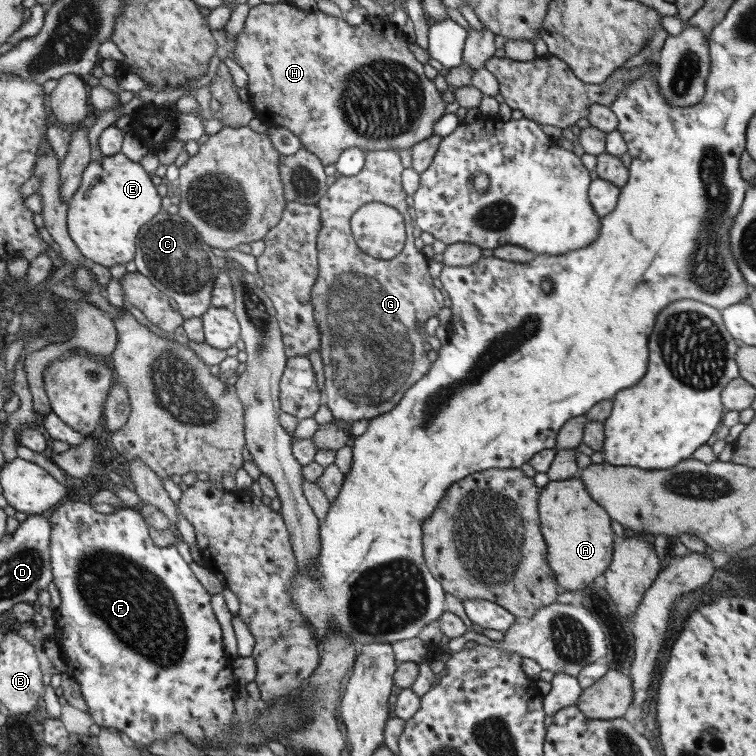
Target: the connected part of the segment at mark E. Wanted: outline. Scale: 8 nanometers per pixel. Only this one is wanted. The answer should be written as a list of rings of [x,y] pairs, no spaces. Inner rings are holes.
[[[123,153],[100,158],[95,156],[84,169],[80,186],[68,203],[67,229],[79,251],[92,262],[106,267],[134,260],[139,230],[162,210],[161,197],[165,188],[158,181],[158,178],[146,172],[139,163],[129,160]]]

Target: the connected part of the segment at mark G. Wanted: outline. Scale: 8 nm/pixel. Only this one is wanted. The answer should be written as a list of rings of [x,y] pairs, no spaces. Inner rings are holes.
[[[368,151],[362,170],[354,176],[342,175],[336,179],[316,204],[321,210],[321,229],[317,238],[319,271],[317,281],[312,287],[311,299],[321,334],[319,353],[323,358],[325,376],[323,402],[330,408],[333,418],[346,426],[354,421],[372,419],[390,412],[400,402],[404,393],[430,370],[433,363],[424,350],[425,337],[416,331],[415,322],[426,322],[431,316],[437,316],[444,308],[444,296],[434,285],[432,275],[428,273],[428,259],[414,245],[414,219],[408,213],[407,194],[402,188],[402,170],[404,165],[396,151]],[[371,202],[380,202],[396,208],[405,221],[405,247],[398,256],[390,260],[368,256],[359,249],[353,239],[351,218],[361,206]]]

